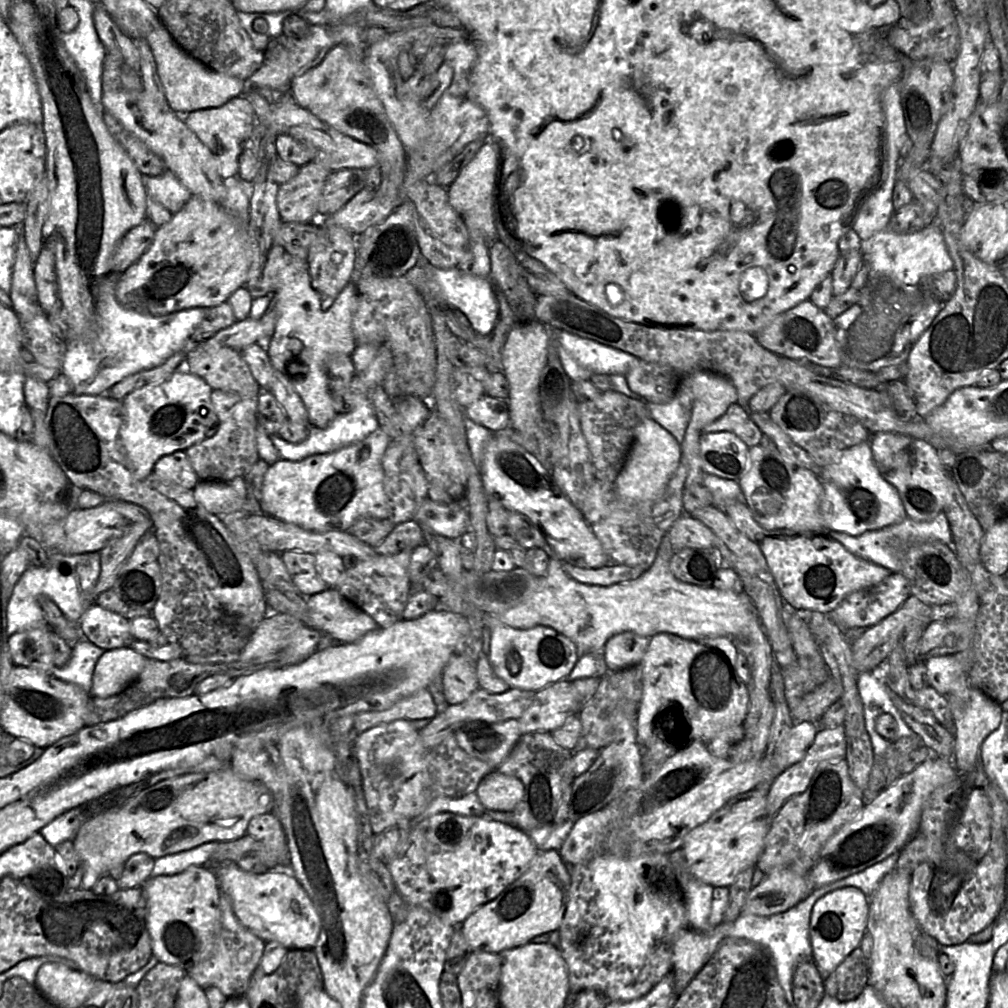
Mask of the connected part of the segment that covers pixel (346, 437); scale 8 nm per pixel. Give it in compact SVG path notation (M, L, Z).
M364 396L356 407L345 413L337 413L334 420L326 428L311 426L306 439L300 443L290 443L278 434L269 434L273 445L278 450L280 458L297 461L315 454L334 452L345 446L362 441L380 427L377 413L368 396Z

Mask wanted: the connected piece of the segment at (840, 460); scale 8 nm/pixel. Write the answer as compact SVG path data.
M872 434L868 440L845 449L836 460L821 467L817 475L822 485L820 512L827 531L840 531L857 536L866 531L897 524L907 516L897 489L882 477L877 468L872 457L871 438Z

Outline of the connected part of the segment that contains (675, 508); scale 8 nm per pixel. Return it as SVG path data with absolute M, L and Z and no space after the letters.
M682 456L680 464L670 478L665 490L655 500L640 501L621 497L616 493L613 482L606 482L596 478L581 489L579 501L577 501L577 508L582 512L585 520L591 526L611 562L617 565L648 569L655 559L662 538L667 533L672 523L680 517L683 512L691 515L696 509L707 505L713 505L711 493L702 484L684 487L687 475L688 463Z

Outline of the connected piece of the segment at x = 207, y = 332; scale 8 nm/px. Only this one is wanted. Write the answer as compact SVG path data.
M227 302L207 307L202 321L190 336L190 342L198 343L205 341L236 321L237 319L233 314L232 308Z

